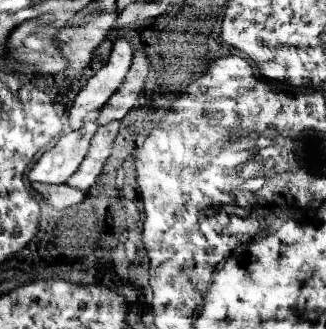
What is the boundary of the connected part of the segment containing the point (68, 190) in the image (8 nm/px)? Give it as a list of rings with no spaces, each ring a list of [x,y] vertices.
[[[34,182],[32,188],[36,192],[40,192],[44,196],[44,200],[56,208],[56,210],[64,210],[70,206],[76,206],[82,202],[82,198],[86,198],[86,194],[78,188],[72,188],[68,184],[42,184],[42,182]]]

